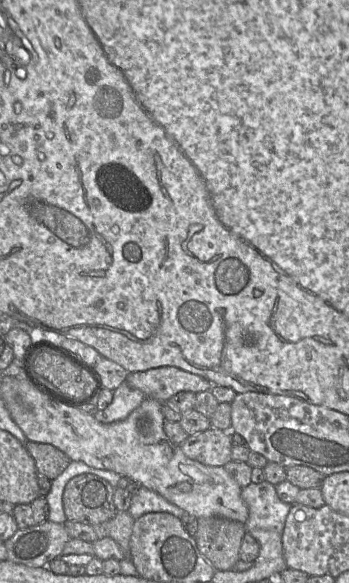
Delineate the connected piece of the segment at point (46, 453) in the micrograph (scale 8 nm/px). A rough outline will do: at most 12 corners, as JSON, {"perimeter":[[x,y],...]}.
{"perimeter":[[28,441],[25,447],[38,475],[51,481],[71,462],[51,444]]}

